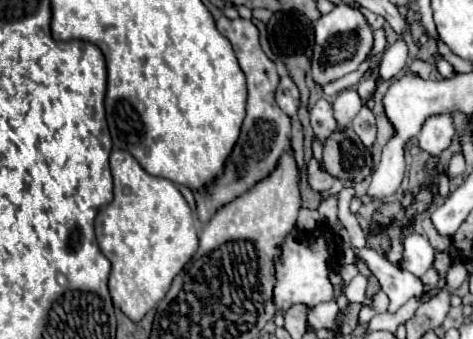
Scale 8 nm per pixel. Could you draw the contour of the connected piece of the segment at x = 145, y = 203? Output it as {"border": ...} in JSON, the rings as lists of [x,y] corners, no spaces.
{"border":[[[112,151],[114,201],[96,215],[96,239],[104,257],[112,263],[110,295],[130,321],[138,323],[168,293],[172,279],[198,249],[198,231],[192,211],[178,187],[162,177],[148,175],[126,151]]]}

